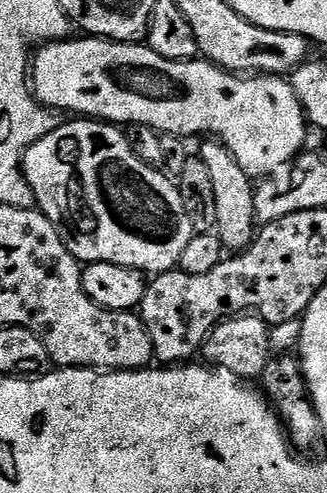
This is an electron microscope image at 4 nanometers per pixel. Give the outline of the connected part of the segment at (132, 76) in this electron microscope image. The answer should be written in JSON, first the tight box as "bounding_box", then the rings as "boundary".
{"bounding_box":[31,38,306,178],"boundary":[[[100,38],[73,39],[44,45],[32,57],[31,87],[37,99],[47,108],[61,114],[73,112],[69,114],[77,118],[103,120],[118,126],[142,124],[173,138],[216,138],[251,178],[264,178],[281,171],[292,164],[306,147],[305,111],[301,109],[299,98],[288,79],[227,72],[204,58],[175,62],[155,54],[141,42],[122,44]]]}

